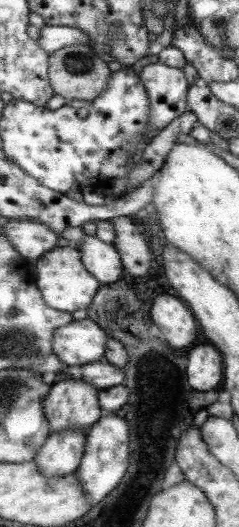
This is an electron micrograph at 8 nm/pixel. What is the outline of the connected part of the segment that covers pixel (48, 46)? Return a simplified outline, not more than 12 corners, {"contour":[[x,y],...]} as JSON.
{"contour":[[46,25],[37,43],[50,55],[66,46],[90,45],[77,28]]}

